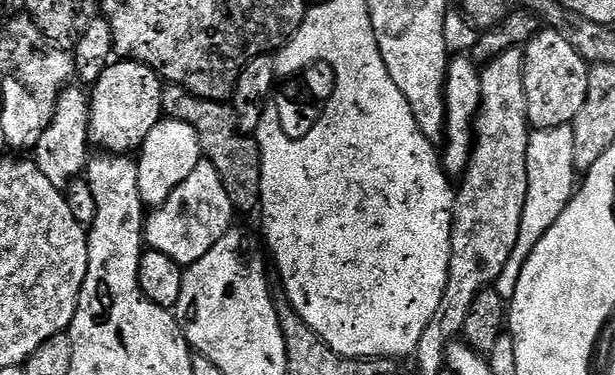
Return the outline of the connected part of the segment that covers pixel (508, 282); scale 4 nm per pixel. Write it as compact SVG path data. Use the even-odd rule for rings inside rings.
M572 125L551 127L550 129L533 129L527 143L527 203L523 203L523 223L519 223L519 239L515 239L515 251L511 251L511 259L507 259L507 267L499 271L499 279L495 282L498 295L508 303L515 295L515 287L519 287L519 275L523 271L523 263L535 251L539 239L555 227L555 219L563 215L567 203L572 199L579 174L575 167L575 135Z

